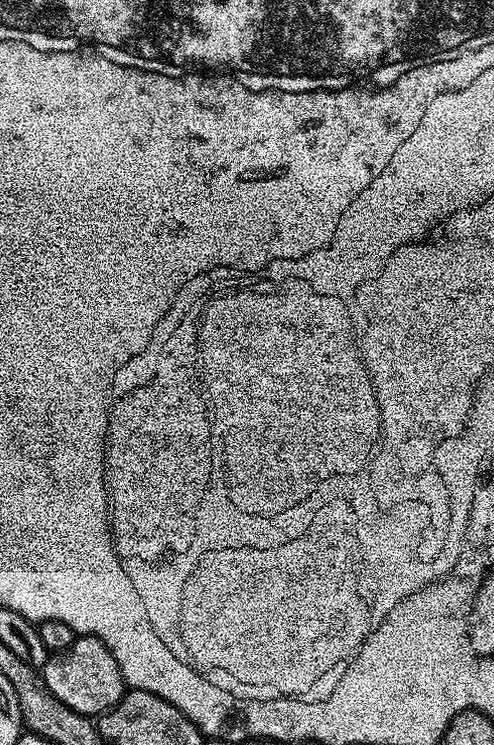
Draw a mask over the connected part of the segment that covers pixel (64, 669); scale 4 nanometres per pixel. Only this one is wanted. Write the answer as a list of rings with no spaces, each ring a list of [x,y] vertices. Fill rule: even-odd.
[[[77,635],[76,641],[66,646],[66,650],[51,653],[43,666],[42,675],[48,689],[66,702],[70,710],[89,718],[99,717],[113,708],[126,691],[122,670],[118,670],[114,654],[93,636]]]

